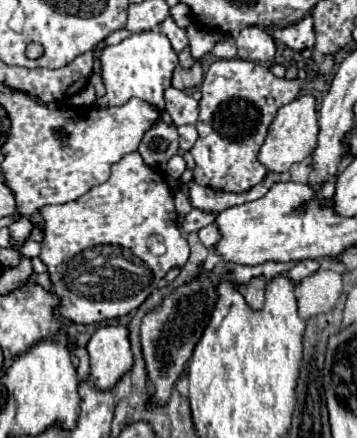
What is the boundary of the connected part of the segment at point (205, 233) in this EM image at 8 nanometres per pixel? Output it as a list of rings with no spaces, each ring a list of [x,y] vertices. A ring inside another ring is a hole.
[[[208,224],[208,226],[200,228],[200,230],[198,230],[198,236],[200,236],[202,244],[208,246],[208,248],[212,248],[212,246],[220,240],[220,232],[218,232],[216,224]]]

